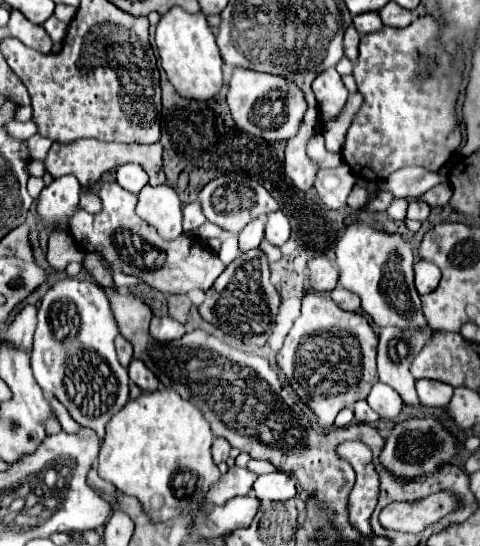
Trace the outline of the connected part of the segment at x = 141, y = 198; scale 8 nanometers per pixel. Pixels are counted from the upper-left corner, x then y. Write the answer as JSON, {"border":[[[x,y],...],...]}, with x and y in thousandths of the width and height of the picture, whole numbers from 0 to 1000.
{"border":[[[304,339],[288,357],[283,390],[342,438],[367,438],[379,427],[375,364],[371,353],[350,339]]]}

